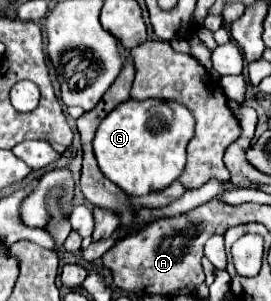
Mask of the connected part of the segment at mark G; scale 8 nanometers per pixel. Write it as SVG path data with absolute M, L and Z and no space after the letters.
M128 99L102 119L94 137L94 155L100 171L126 195L142 197L162 191L180 179L186 167L186 143L194 133L194 117L174 101Z

